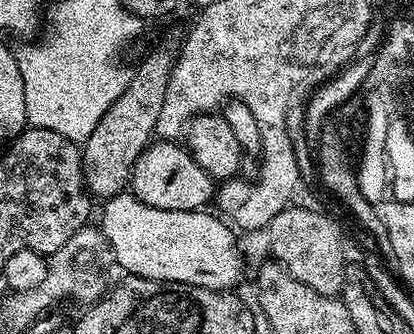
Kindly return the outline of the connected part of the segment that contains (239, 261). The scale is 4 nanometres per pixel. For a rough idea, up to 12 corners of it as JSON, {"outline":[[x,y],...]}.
{"outline":[[131,192],[98,230],[125,275],[231,291],[237,231]]}

